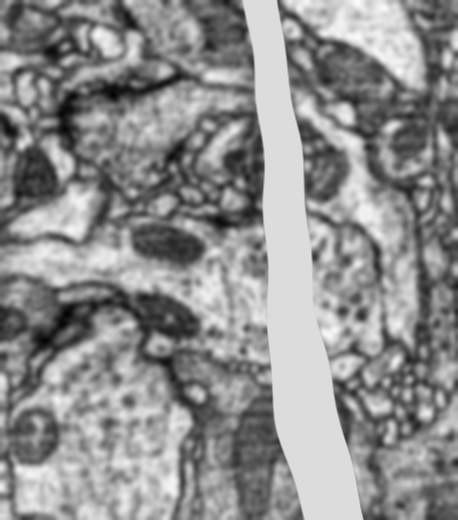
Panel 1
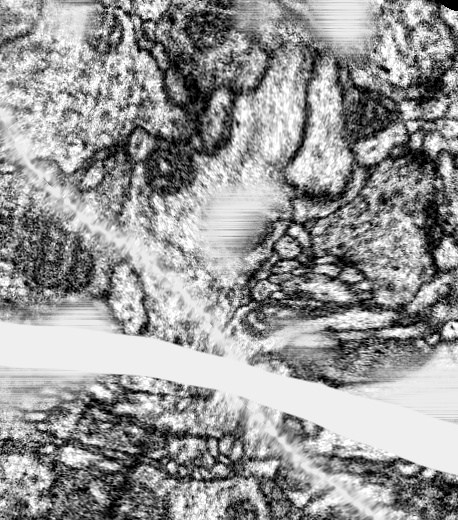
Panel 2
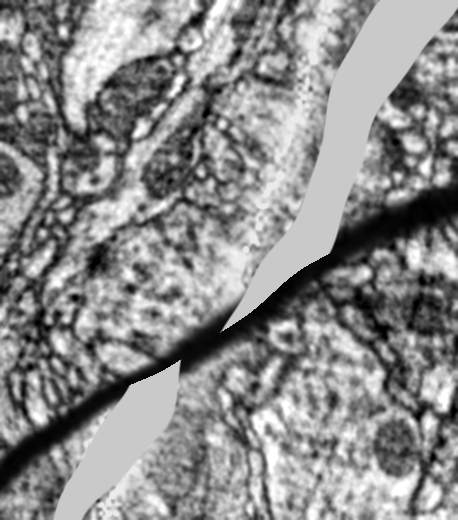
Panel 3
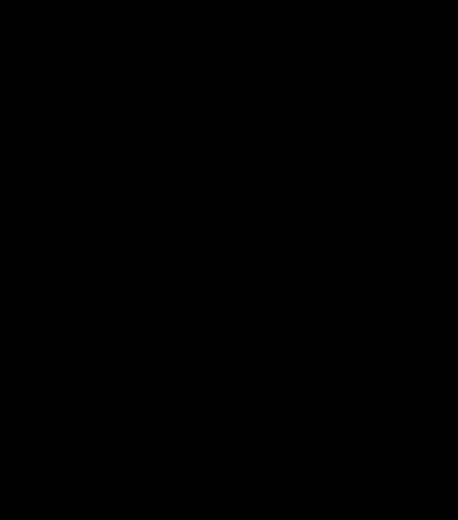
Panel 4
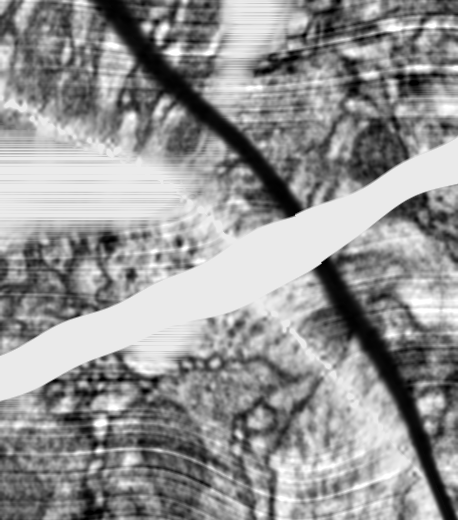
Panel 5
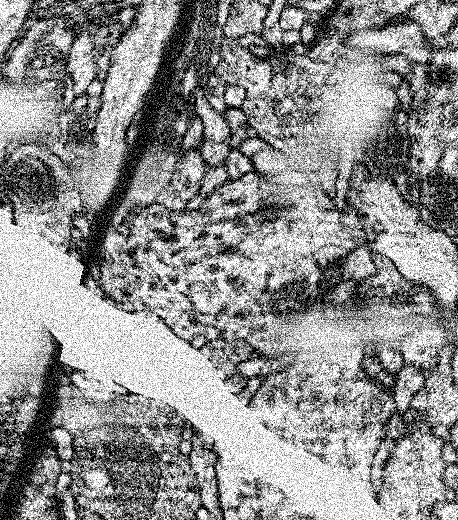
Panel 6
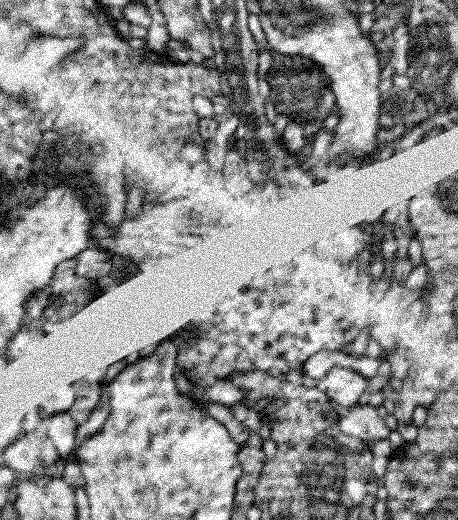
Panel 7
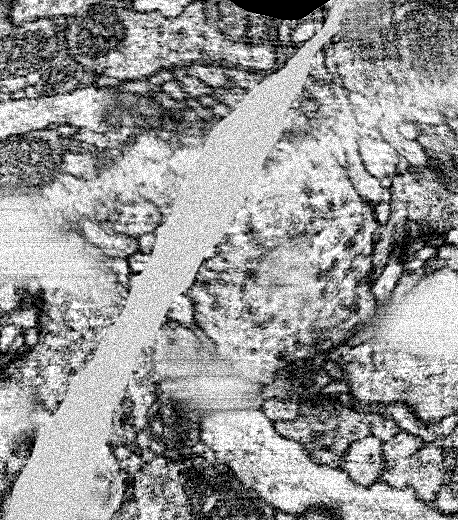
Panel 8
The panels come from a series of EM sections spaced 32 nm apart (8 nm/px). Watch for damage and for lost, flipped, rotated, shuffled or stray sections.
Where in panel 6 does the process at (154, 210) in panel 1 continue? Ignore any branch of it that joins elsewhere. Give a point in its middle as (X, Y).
(270, 161)

